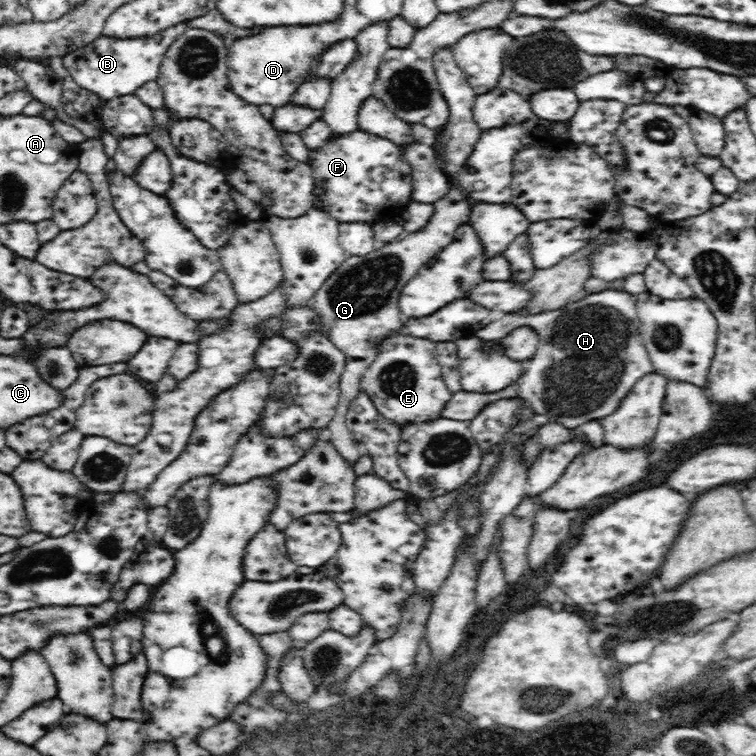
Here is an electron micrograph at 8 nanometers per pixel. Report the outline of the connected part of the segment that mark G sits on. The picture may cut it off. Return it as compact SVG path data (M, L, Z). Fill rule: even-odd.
M454 186L448 196L432 205L436 210L434 218L430 218L430 222L426 222L422 230L414 233L405 232L401 238L375 248L366 256L348 255L308 302L308 306L321 318L320 332L328 335L330 341L346 355L346 366L340 378L339 403L336 414L328 424L328 430L332 434L329 439L332 445L352 466L364 451L346 426L346 412L350 402L360 394L361 376L374 362L378 346L386 338L400 334L405 328L404 322L408 318L402 314L398 305L402 288L416 276L422 265L428 263L430 258L436 257L453 241L452 236L456 228L470 220L470 204L458 186Z

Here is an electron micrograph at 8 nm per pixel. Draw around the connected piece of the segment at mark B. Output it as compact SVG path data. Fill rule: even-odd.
M187 23L164 29L152 38L118 39L101 37L90 42L87 46L71 51L63 57L63 66L73 78L86 90L98 94L104 101L117 97L134 94L136 88L144 86L148 80L159 76L166 52L174 45L176 39L186 33Z

